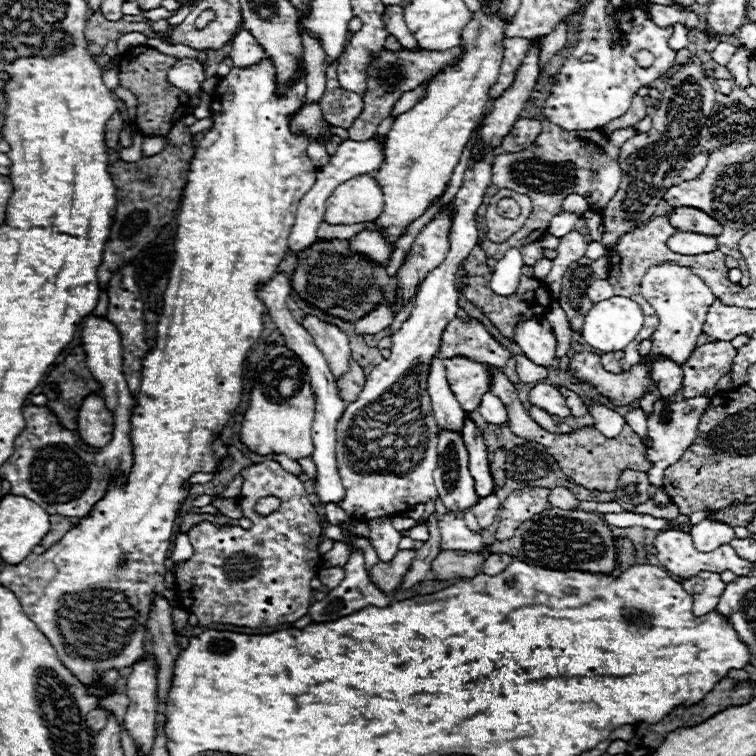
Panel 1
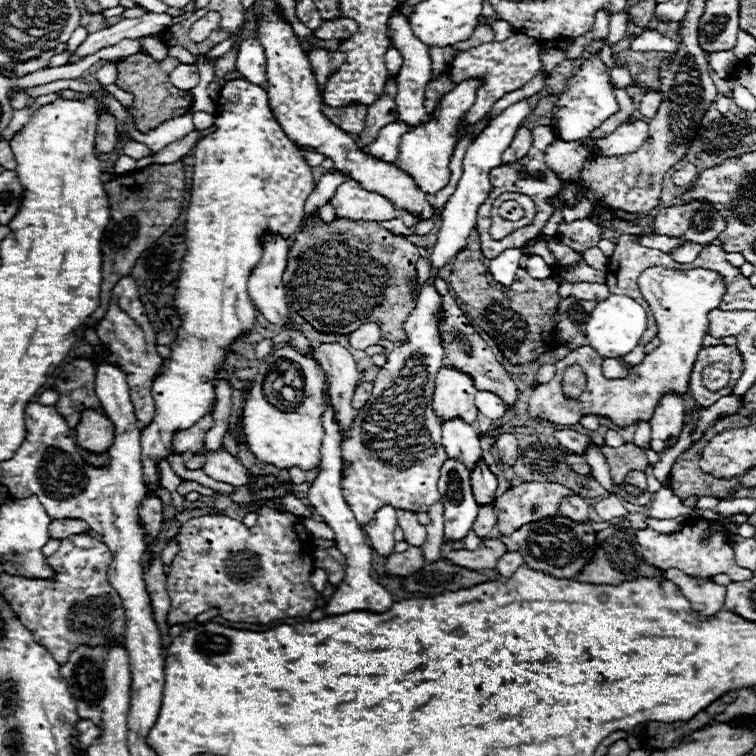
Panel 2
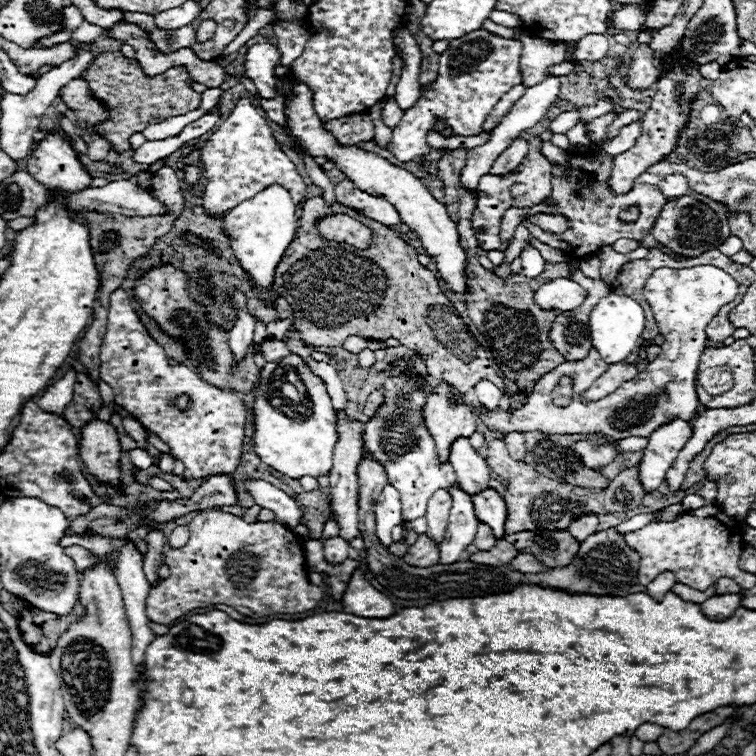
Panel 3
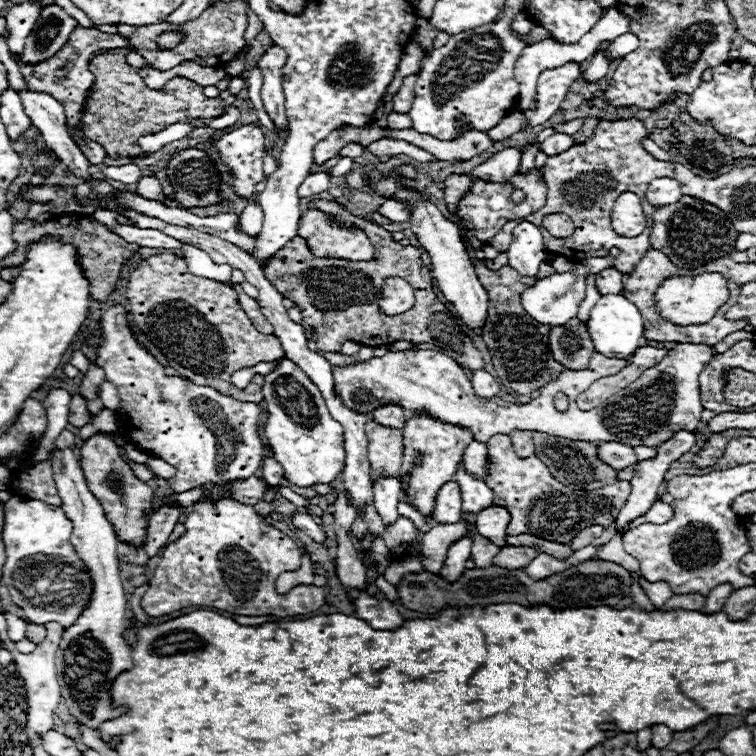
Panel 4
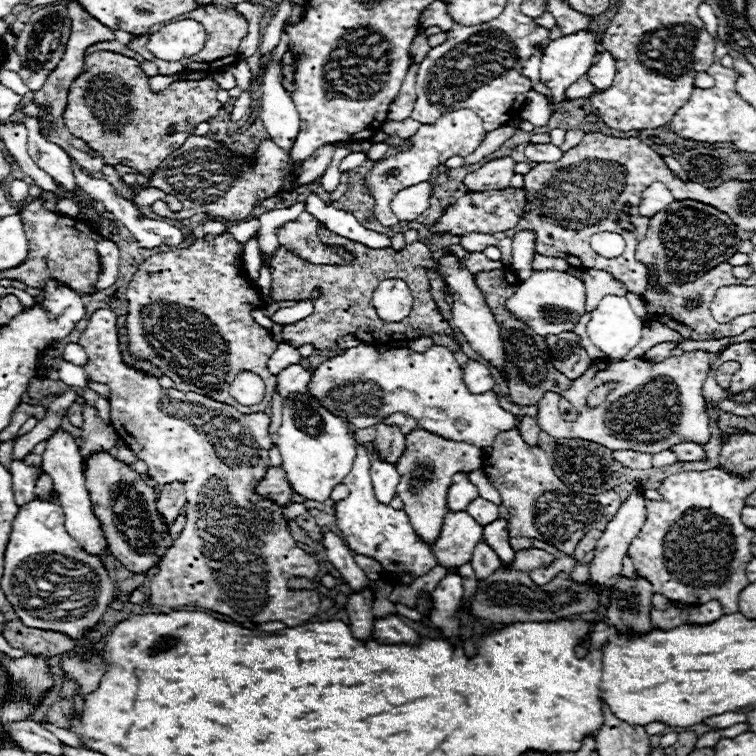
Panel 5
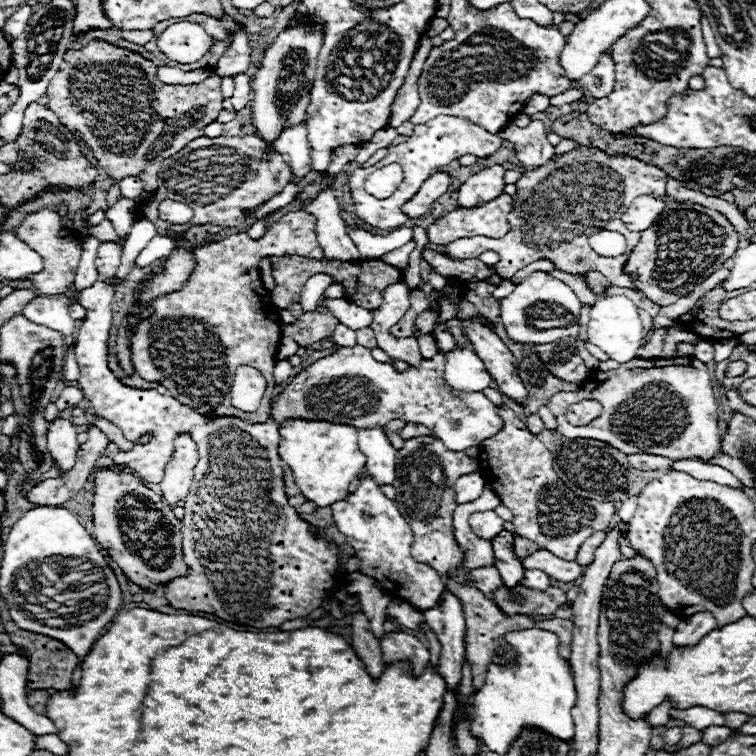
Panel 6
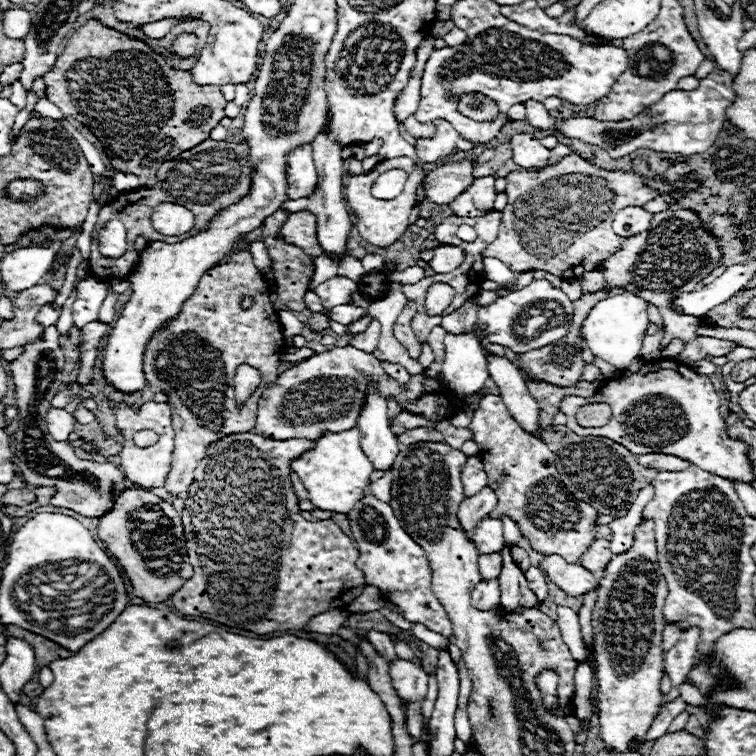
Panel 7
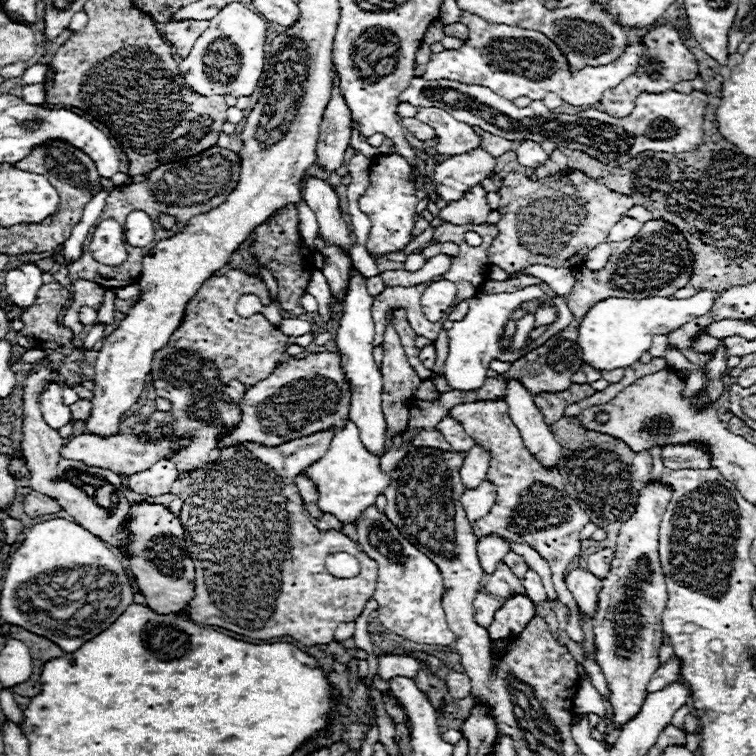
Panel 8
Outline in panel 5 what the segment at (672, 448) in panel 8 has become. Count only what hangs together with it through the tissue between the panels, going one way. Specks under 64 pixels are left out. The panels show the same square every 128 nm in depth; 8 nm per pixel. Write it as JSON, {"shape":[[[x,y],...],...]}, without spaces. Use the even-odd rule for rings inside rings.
{"shape":[[[614,450],[614,458],[626,464],[626,468],[634,468],[634,470],[648,470],[652,466],[652,454],[644,454],[644,452]]]}

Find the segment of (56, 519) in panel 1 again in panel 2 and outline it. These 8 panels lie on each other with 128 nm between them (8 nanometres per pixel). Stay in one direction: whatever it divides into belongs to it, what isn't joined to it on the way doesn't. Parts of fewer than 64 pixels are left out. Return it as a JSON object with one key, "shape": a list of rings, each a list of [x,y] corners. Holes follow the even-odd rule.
{"shape":[[[52,520],[50,524],[50,536],[52,538],[68,538],[72,534],[86,534],[90,526],[84,520]]]}

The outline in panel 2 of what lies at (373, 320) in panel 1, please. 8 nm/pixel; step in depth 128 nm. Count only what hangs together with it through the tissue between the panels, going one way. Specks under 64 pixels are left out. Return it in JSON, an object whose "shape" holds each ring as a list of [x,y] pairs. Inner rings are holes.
{"shape":[[[374,322],[364,324],[350,334],[350,346],[356,350],[366,350],[368,346],[378,344],[378,340],[382,340],[382,334],[380,334],[380,326]]]}

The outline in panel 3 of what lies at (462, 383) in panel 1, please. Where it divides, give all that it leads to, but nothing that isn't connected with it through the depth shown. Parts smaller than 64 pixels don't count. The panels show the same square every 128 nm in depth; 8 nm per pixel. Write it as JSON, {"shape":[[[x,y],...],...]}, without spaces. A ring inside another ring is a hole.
{"shape":[[[438,382],[438,394],[426,398],[422,412],[424,424],[430,436],[434,436],[438,458],[442,462],[448,462],[450,446],[456,438],[470,438],[476,432],[476,416],[466,406],[464,394],[460,394],[446,382]],[[452,396],[458,400],[456,404],[450,402]]]}

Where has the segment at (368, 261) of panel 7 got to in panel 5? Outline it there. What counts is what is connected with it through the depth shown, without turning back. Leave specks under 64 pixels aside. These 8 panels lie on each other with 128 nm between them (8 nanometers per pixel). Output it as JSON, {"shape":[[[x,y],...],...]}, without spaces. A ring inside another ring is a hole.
{"shape":[[[313,191],[307,193],[306,211],[314,215],[320,222],[324,223],[329,230],[350,238],[354,242],[366,244],[368,248],[390,248],[392,238],[386,234],[380,234],[376,230],[364,228],[350,212],[346,210],[332,209],[332,206],[325,204]]]}

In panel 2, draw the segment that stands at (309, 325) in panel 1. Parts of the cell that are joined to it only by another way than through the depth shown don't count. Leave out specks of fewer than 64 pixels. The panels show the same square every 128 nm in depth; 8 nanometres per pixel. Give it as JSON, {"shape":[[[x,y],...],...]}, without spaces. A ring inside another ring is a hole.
{"shape":[[[338,344],[318,346],[314,350],[314,358],[320,362],[320,366],[330,378],[330,398],[344,438],[346,430],[354,424],[358,414],[356,408],[352,406],[352,396],[362,378],[362,372],[358,372],[352,354]]]}

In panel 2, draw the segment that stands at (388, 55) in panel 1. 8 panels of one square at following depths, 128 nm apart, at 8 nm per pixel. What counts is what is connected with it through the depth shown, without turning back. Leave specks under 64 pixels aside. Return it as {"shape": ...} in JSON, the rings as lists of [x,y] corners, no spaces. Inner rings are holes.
{"shape":[[[478,26],[474,30],[474,34],[470,36],[470,40],[464,40],[462,44],[454,44],[452,48],[454,50],[468,50],[468,48],[474,48],[474,46],[490,42],[490,40],[494,40],[494,30],[490,26]],[[388,80],[384,94],[368,106],[368,116],[366,116],[366,128],[360,132],[360,140],[364,144],[370,144],[378,138],[378,132],[386,126],[398,120],[398,108],[396,108],[396,80]]]}

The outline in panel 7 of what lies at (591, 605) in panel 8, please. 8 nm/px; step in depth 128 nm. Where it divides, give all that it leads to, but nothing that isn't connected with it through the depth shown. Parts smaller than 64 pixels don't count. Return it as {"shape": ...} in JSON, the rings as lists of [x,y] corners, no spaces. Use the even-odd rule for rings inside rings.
{"shape":[[[544,556],[540,566],[558,588],[574,598],[580,598],[598,586],[598,578],[592,572],[588,572],[580,564],[570,564],[560,556]]]}

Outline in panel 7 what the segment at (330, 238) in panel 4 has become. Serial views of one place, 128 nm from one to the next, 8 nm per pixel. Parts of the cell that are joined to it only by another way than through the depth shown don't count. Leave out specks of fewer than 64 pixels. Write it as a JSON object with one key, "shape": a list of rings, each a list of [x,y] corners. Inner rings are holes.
{"shape":[[[300,210],[290,214],[288,222],[282,226],[282,236],[286,242],[300,246],[312,258],[322,256],[322,248],[316,238],[316,218],[308,210]],[[248,250],[236,252],[228,258],[226,264],[224,262],[216,264],[202,276],[196,292],[184,302],[178,318],[170,320],[160,332],[156,332],[146,346],[146,352],[144,352],[146,382],[152,392],[164,392],[168,396],[168,404],[172,408],[174,454],[172,454],[172,468],[168,474],[168,482],[164,486],[172,496],[176,496],[178,492],[186,492],[188,486],[194,482],[194,470],[200,464],[202,456],[206,456],[206,448],[212,442],[218,442],[218,438],[222,438],[222,436],[248,432],[250,428],[254,428],[258,394],[264,390],[264,386],[268,382],[274,380],[274,376],[280,374],[278,362],[280,362],[280,354],[284,350],[286,340],[280,332],[280,320],[278,320],[276,310],[270,304],[270,296],[266,290],[268,290],[268,286],[266,286],[262,274],[258,272],[258,268],[254,266],[250,252]],[[246,294],[254,298],[254,306],[250,310],[240,308],[240,300]],[[240,364],[248,364],[248,366],[256,368],[262,376],[258,390],[252,394],[252,398],[242,408],[236,404],[234,386],[232,386],[234,372]]]}

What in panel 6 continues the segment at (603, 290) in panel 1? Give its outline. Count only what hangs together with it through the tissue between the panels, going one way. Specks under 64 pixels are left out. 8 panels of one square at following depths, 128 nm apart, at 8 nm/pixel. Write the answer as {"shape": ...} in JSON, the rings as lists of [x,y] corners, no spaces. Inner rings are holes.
{"shape":[[[532,272],[528,278],[524,278],[514,288],[514,292],[508,298],[504,298],[500,302],[500,320],[502,320],[504,328],[506,328],[506,334],[514,342],[520,342],[520,344],[550,344],[550,342],[560,340],[560,338],[566,338],[566,336],[578,338],[578,324],[572,324],[572,326],[566,326],[566,328],[548,328],[548,330],[536,330],[536,328],[528,326],[526,324],[526,308],[528,306],[534,306],[536,302],[558,302],[574,318],[578,318],[578,314],[580,314],[580,300],[576,298],[576,294],[566,284],[562,284],[556,278],[550,278],[546,272]]]}

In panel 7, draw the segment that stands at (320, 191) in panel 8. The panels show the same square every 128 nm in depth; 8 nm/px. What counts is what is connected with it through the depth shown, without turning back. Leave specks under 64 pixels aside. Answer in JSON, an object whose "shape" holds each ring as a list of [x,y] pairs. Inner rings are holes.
{"shape":[[[306,144],[296,148],[288,156],[288,194],[290,200],[298,200],[302,196],[310,196],[318,184],[318,176],[312,160],[312,146]]]}

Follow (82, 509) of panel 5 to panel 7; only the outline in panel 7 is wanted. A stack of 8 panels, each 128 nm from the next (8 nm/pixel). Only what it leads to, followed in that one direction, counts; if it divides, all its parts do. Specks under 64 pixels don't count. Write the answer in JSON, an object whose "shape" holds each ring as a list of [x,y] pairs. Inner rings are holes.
{"shape":[[[52,408],[46,410],[46,422],[48,422],[48,432],[54,440],[68,440],[70,432],[74,432],[74,416],[66,412],[64,408]]]}

